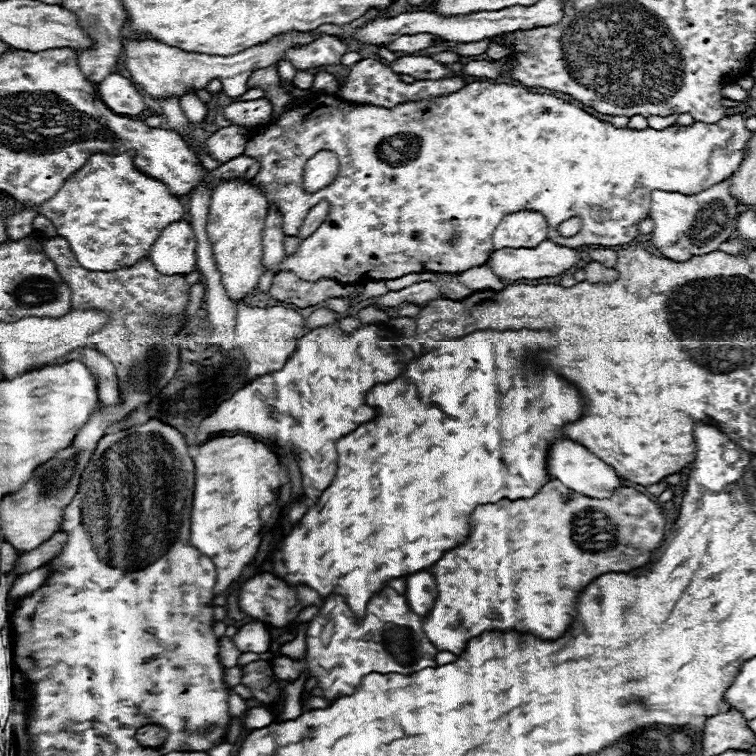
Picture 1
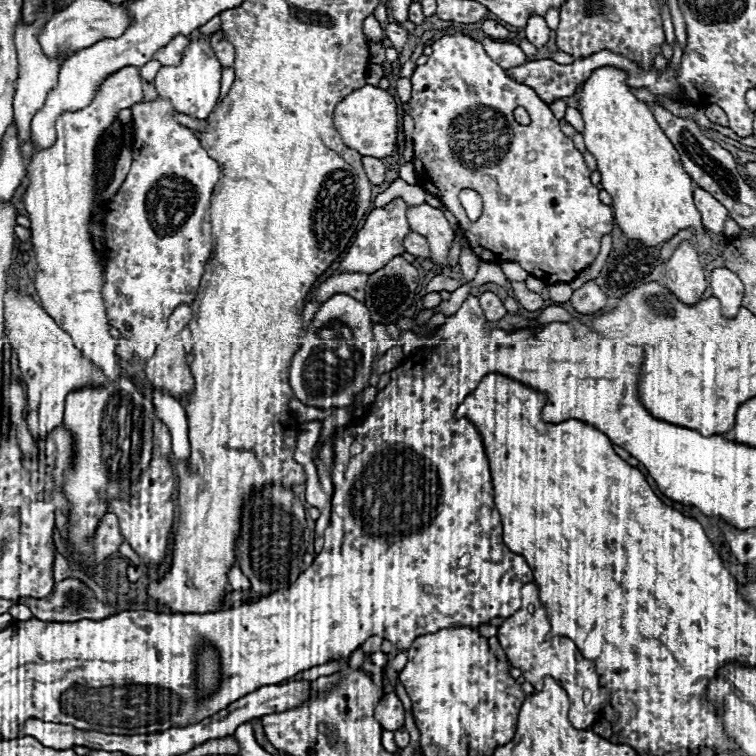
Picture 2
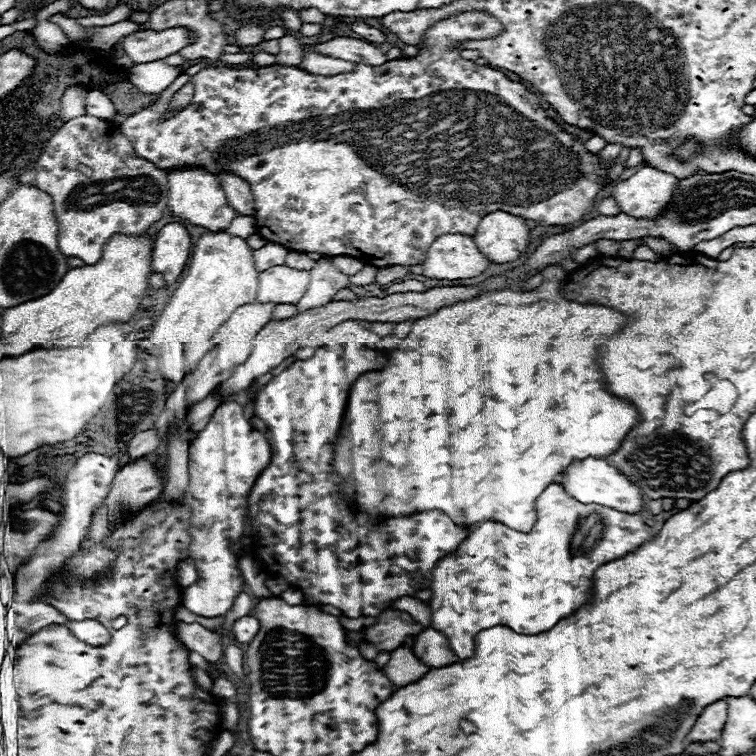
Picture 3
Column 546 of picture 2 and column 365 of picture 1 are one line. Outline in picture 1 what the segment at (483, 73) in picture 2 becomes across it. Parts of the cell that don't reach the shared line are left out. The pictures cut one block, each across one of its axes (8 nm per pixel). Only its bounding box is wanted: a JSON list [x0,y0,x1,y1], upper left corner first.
[246,82,752,284]

